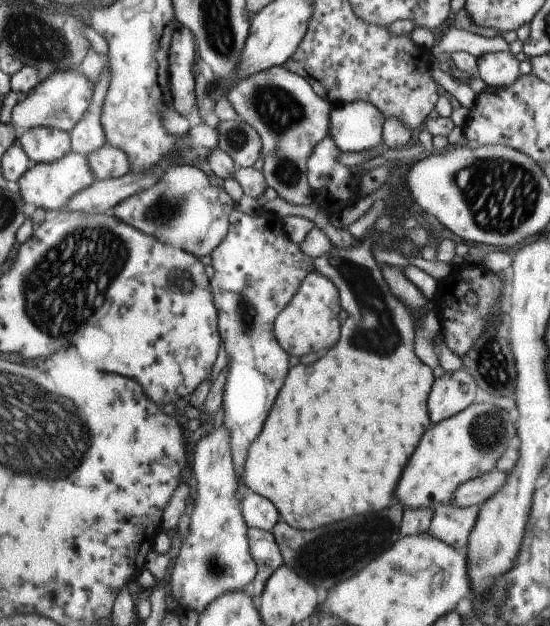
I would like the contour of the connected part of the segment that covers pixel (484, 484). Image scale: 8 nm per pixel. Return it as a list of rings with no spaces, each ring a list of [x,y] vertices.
[[[494,468],[486,474],[463,482],[455,488],[449,503],[457,507],[478,507],[503,488],[508,475],[507,472]]]

